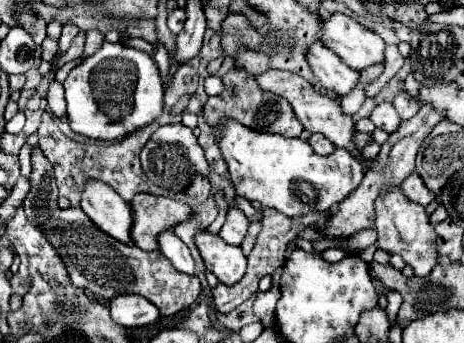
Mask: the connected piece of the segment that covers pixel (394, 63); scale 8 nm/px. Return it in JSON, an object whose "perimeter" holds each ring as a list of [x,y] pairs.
{"perimeter":[[[387,45],[385,48],[386,66],[380,77],[389,81],[402,68],[405,58],[400,54],[397,45]]]}

